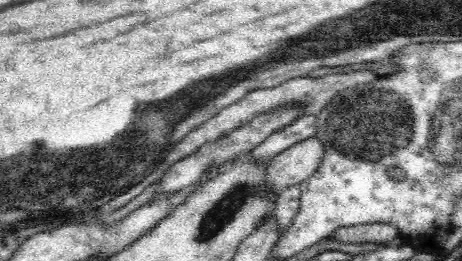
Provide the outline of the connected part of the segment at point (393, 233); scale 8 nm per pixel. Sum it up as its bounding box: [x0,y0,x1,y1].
[333,223,401,243]

